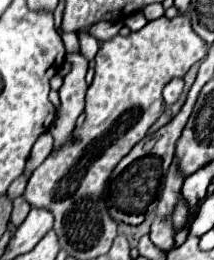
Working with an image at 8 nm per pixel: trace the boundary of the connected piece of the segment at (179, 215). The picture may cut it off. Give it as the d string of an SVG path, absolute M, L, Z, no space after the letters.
M180 198L177 207L175 207L172 218L175 233L177 233L179 229L184 228L187 220L187 213L188 208L186 207L186 201L184 198Z

